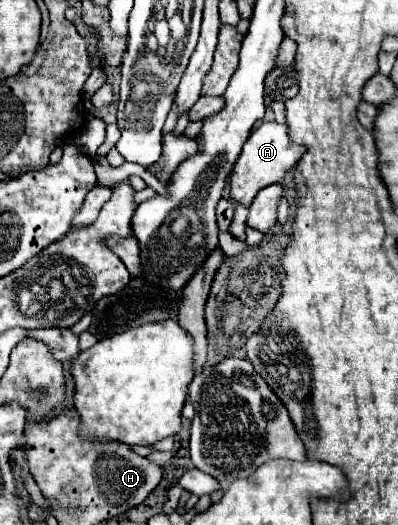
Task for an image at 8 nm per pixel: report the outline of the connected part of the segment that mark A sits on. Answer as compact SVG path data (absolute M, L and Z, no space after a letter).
M263 122L257 130L251 132L247 142L243 144L243 152L241 152L239 160L235 162L235 168L233 168L231 176L229 176L231 198L237 204L243 204L247 208L261 188L281 182L283 176L289 172L289 168L295 168L295 164L299 162L299 158L303 154L305 154L303 146L291 144L289 134L287 134L287 124Z

